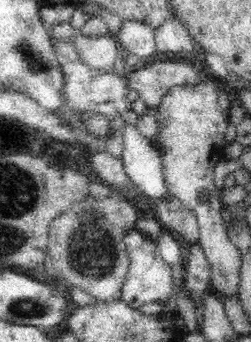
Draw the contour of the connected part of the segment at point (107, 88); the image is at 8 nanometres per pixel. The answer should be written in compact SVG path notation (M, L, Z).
M49 32L51 36L51 46L53 46L53 52L55 52L55 58L59 62L59 68L61 68L61 74L63 74L63 106L61 110L55 112L55 116L59 116L59 122L69 126L71 130L77 130L81 134L91 134L87 130L87 122L83 120L83 116L87 114L101 114L105 116L109 122L119 122L121 116L129 110L129 104L131 104L131 94L129 94L129 82L127 78L123 76L117 76L115 72L113 74L101 74L101 72L93 72L79 56L79 50L75 48L75 40L63 40L63 38L57 38Z

